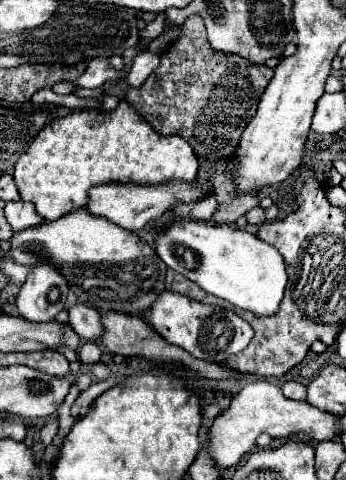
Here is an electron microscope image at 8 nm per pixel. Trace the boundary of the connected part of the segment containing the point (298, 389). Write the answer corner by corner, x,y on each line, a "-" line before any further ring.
285,382
283,384
283,394
289,396
289,398
295,398
295,400
305,400
307,398
307,388
299,382

